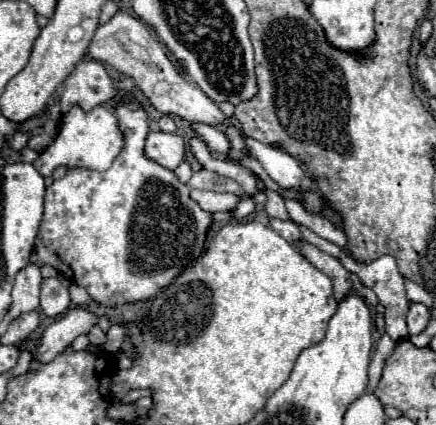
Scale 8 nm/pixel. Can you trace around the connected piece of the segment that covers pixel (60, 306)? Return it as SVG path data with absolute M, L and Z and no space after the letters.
M45 279L41 285L41 311L45 317L55 319L63 315L71 305L69 289L57 279Z

